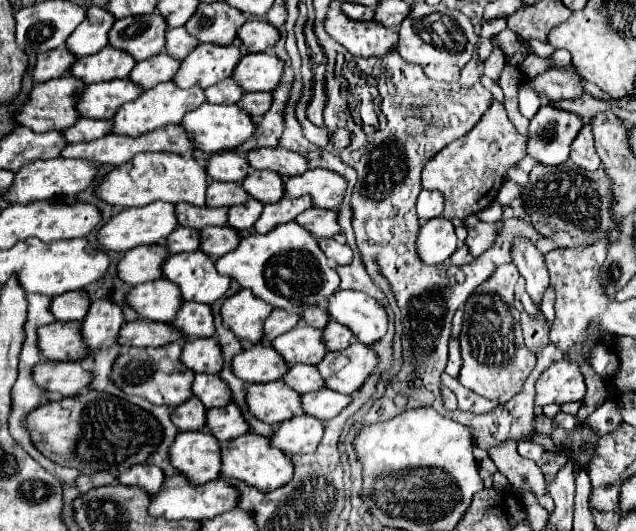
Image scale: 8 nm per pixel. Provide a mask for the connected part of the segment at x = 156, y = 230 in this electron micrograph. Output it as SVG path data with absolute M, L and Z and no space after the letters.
M152 202L144 208L126 208L114 218L110 218L100 230L98 230L98 244L104 250L112 252L126 252L130 248L142 246L142 244L160 244L168 238L168 234L178 226L174 206L164 202Z

